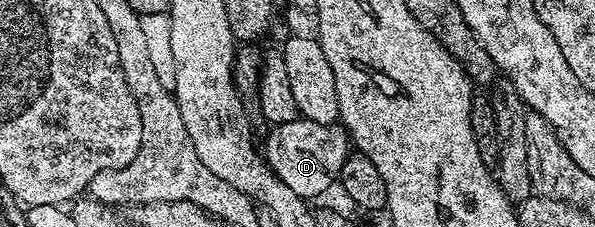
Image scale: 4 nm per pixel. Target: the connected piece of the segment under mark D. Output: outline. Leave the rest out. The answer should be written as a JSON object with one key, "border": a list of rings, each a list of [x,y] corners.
{"border":[[[298,119],[291,123],[272,126],[271,132],[265,138],[267,138],[265,145],[263,141],[265,162],[280,181],[287,183],[287,187],[295,191],[295,195],[306,199],[319,196],[332,181],[334,184],[340,178],[343,163],[351,152],[349,135],[337,123],[324,125]]]}

